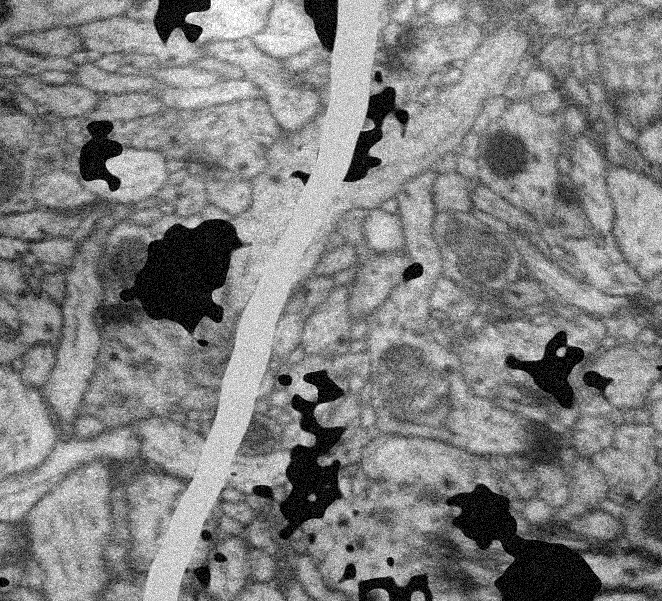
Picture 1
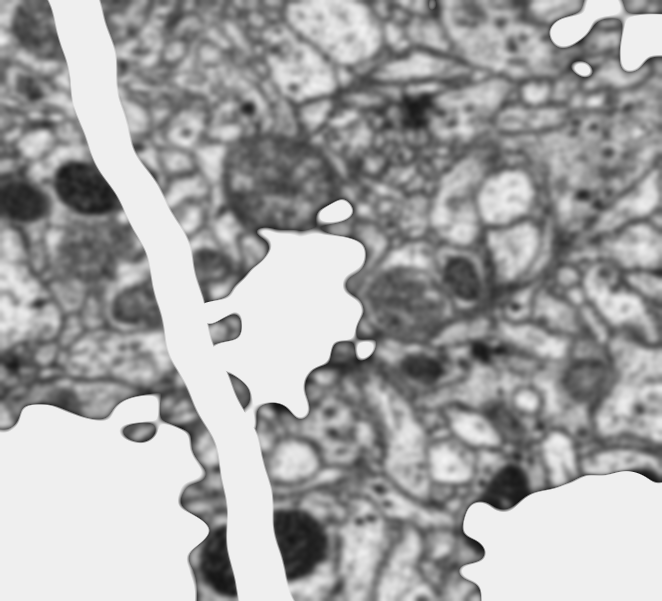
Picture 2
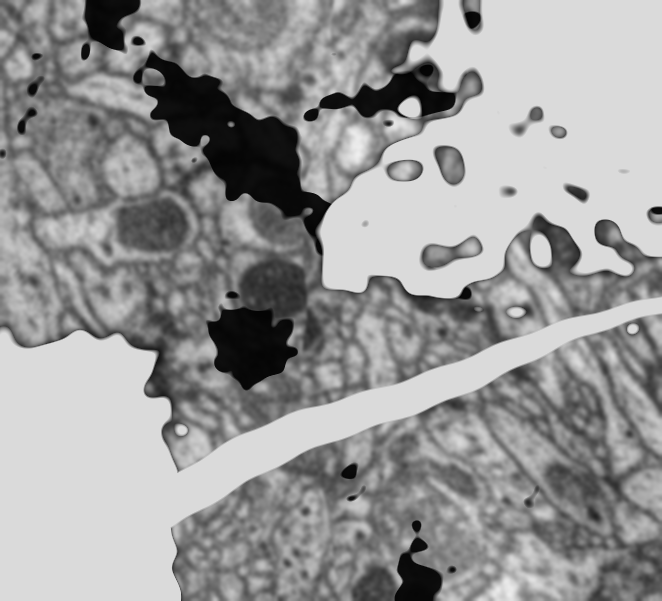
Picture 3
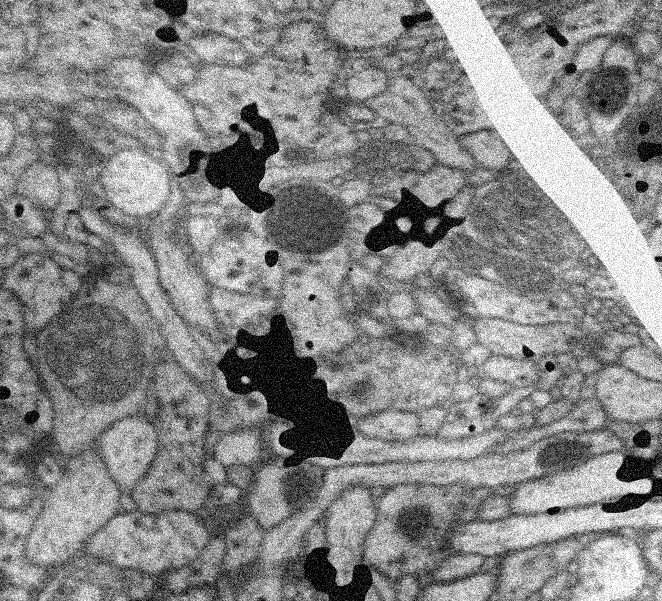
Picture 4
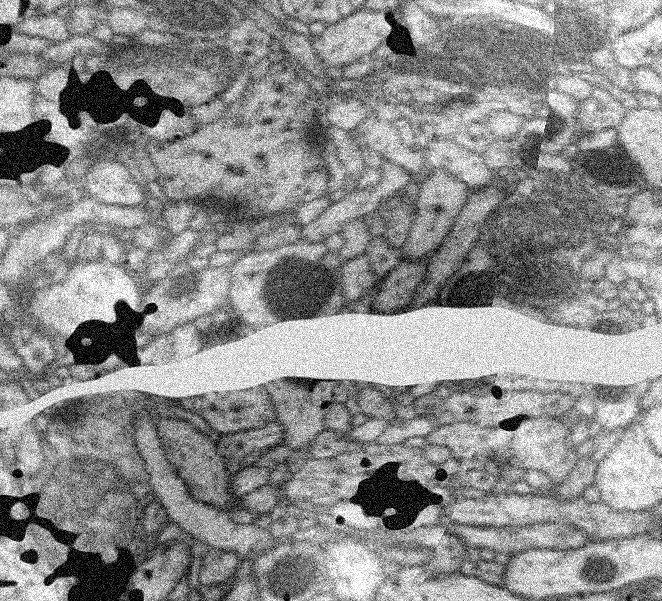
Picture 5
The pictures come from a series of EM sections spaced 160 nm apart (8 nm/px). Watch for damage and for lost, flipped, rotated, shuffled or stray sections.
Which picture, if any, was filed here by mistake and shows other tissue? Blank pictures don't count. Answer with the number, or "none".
none

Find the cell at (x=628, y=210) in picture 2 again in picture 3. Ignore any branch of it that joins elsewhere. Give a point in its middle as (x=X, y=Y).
(x=110, y=90)

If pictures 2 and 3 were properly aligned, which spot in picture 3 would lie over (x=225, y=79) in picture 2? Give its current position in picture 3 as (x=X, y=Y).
(x=259, y=538)

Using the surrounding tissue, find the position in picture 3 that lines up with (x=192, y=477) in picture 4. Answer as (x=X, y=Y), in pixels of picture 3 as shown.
(x=386, y=48)

